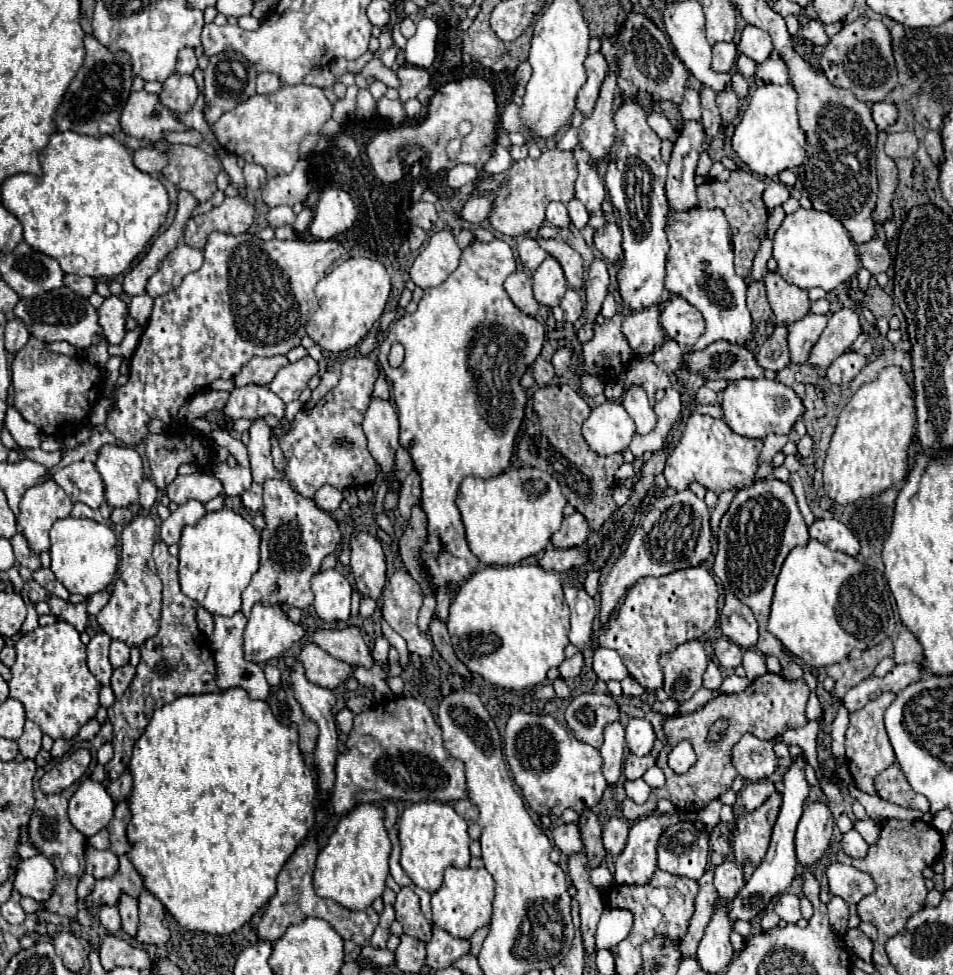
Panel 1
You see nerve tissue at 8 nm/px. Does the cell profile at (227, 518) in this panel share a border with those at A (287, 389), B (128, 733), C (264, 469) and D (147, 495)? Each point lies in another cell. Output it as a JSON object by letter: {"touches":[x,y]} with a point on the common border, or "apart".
{"A":"apart","B":{"touches":[181,588]},"C":"apart","D":"apart"}

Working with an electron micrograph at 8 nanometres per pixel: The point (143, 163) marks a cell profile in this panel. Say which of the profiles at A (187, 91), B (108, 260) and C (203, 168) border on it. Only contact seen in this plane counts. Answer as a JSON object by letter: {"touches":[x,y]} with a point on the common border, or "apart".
{"A":"apart","B":{"touches":[140,169]},"C":{"touches":[165,164]}}

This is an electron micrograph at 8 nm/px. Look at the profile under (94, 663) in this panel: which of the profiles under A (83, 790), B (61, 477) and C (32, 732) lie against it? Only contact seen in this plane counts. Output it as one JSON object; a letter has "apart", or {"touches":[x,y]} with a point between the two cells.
{"A":"apart","B":"apart","C":"apart"}

